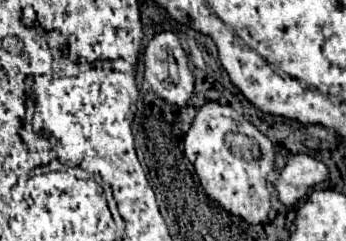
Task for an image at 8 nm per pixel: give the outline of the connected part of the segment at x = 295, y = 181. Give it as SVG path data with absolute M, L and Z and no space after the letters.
M294 155L288 165L280 171L280 177L276 181L278 197L284 205L294 205L300 201L306 191L318 183L322 183L330 175L328 167L310 155Z

